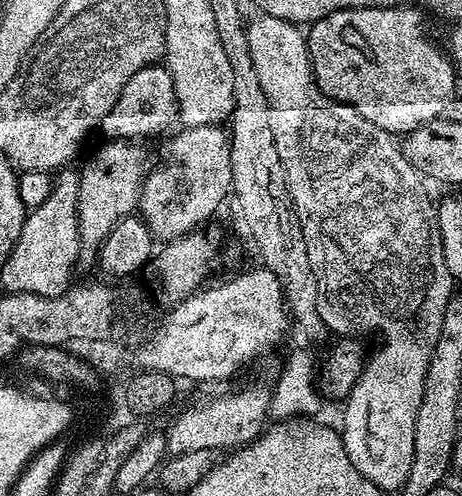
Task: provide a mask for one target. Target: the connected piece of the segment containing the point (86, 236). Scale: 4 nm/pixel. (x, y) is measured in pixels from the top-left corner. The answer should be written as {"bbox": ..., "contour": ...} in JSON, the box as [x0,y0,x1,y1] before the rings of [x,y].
{"bbox":[80,139,150,253],"contour":[[[109,139],[88,161],[80,174],[80,246],[85,253],[99,253],[101,244],[114,226],[125,216],[137,211],[140,203],[140,190],[144,187],[144,177],[150,171],[148,152],[140,142]]]}

